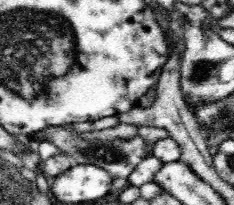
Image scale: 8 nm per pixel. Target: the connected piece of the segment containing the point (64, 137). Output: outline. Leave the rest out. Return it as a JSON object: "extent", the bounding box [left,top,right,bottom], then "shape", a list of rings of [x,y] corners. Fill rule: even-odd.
{"extent":[45,126,154,178],"shape":[[[47,126],[45,131],[48,133],[48,140],[51,140],[58,148],[71,154],[75,164],[89,164],[104,167],[112,178],[128,178],[129,174],[140,164],[141,160],[152,155],[154,142],[147,142],[144,136],[134,134],[128,138],[114,138],[104,141],[89,141],[78,137],[75,133],[68,132],[59,126]]]}

